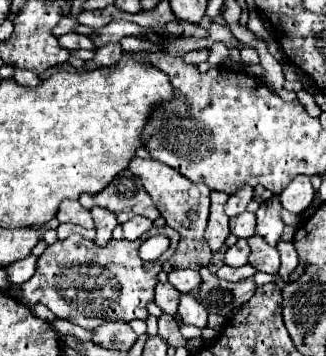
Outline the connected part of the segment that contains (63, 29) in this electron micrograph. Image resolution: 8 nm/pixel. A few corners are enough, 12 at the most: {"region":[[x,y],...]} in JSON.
{"region":[[63,17],[55,27],[55,37],[79,27],[77,19]]}

